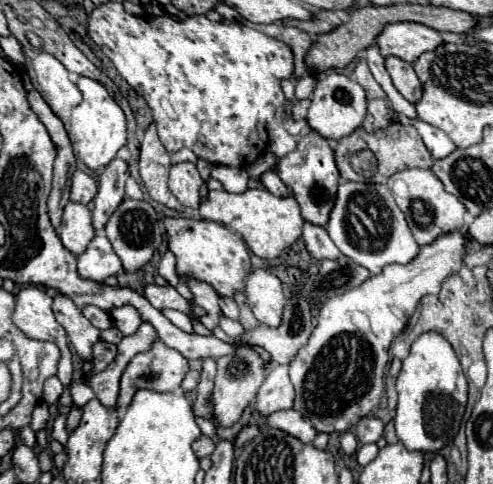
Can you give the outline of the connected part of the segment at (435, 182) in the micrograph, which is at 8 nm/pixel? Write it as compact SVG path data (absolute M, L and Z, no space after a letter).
M424 168L400 170L388 178L388 188L394 194L398 208L406 214L406 222L420 246L432 244L438 236L450 234L464 226L464 214L466 214L464 204L456 196L444 190L444 184L432 170Z

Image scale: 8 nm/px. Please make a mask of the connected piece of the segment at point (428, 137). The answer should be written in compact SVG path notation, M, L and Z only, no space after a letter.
M412 120L412 124L416 126L420 138L424 140L424 144L426 144L426 148L430 150L430 154L432 154L434 160L446 158L446 156L450 156L450 154L456 150L454 142L452 142L452 140L446 136L446 132L442 132L440 128L430 126L430 124L426 124L426 122L420 122L420 120Z

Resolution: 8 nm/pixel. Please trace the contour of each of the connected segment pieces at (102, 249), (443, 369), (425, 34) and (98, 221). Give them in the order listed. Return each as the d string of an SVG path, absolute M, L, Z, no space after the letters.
M96 236L88 250L78 258L78 274L84 280L104 282L108 276L118 276L122 272L122 262L106 236Z
M426 332L416 338L408 358L402 362L402 372L396 379L398 402L394 426L399 442L410 452L438 452L454 440L466 408L468 382L460 360L446 338L436 332Z
M394 22L380 32L376 44L380 46L380 54L384 58L396 56L406 62L416 62L420 54L444 46L446 40L430 26L418 22Z
M114 158L102 172L98 180L98 194L94 198L92 222L96 232L104 230L104 224L112 216L112 212L124 200L124 182L128 178L128 164L120 158Z

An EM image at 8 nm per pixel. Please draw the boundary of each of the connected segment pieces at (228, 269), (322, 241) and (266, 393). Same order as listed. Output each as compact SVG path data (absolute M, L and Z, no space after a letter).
M166 218L168 248L176 254L178 274L196 274L196 278L214 286L220 296L234 296L236 290L244 290L246 276L250 274L250 254L244 240L230 228L194 218Z
M304 224L304 232L302 232L302 240L306 244L306 250L308 254L314 258L314 260L338 260L342 254L340 250L336 248L336 244L330 240L328 232L322 228L322 226L312 226L312 224Z
M274 364L256 394L256 410L264 416L270 416L278 410L292 408L294 402L294 388L288 378L288 366Z

